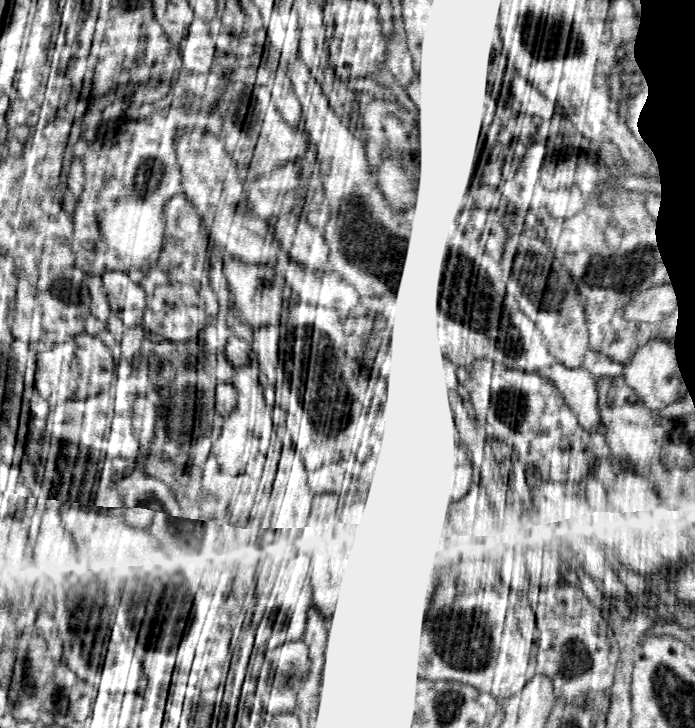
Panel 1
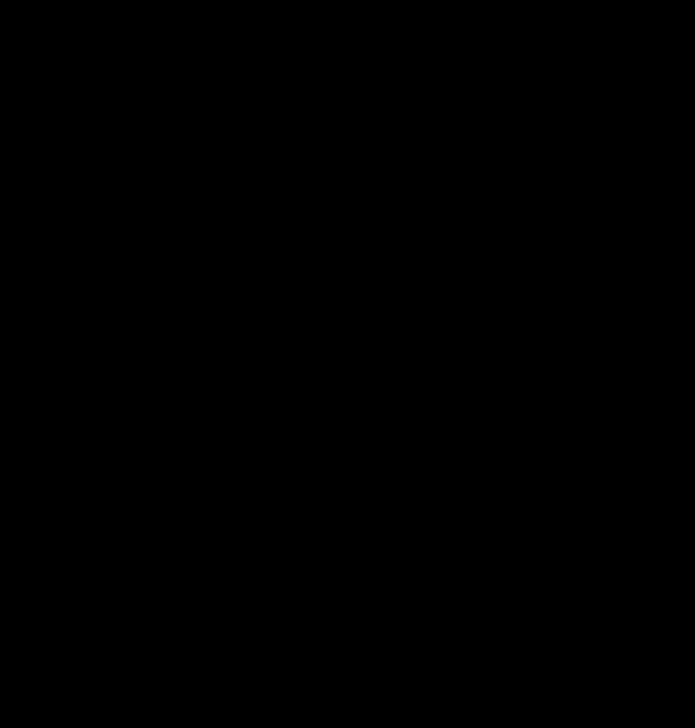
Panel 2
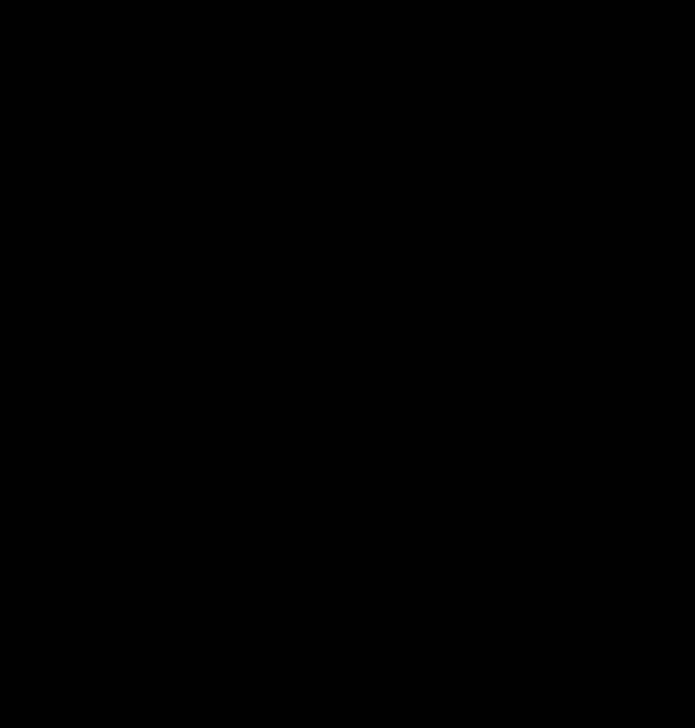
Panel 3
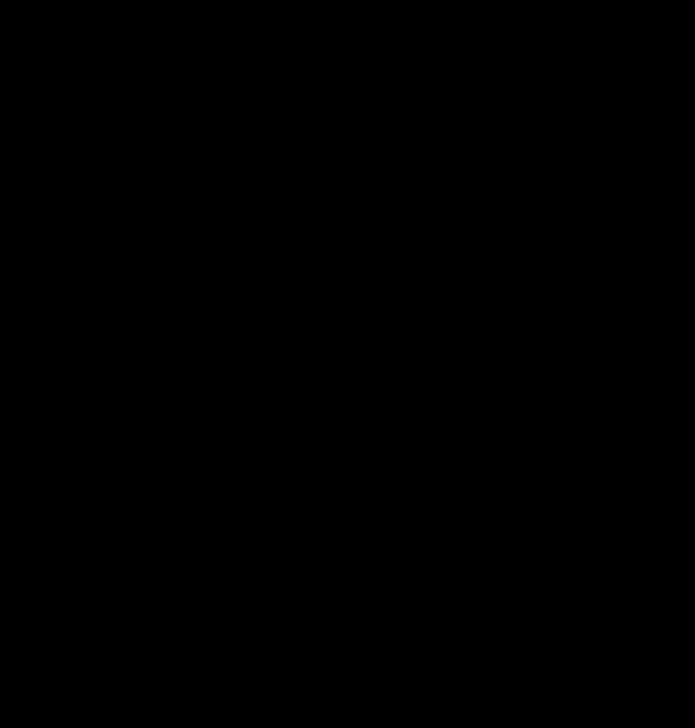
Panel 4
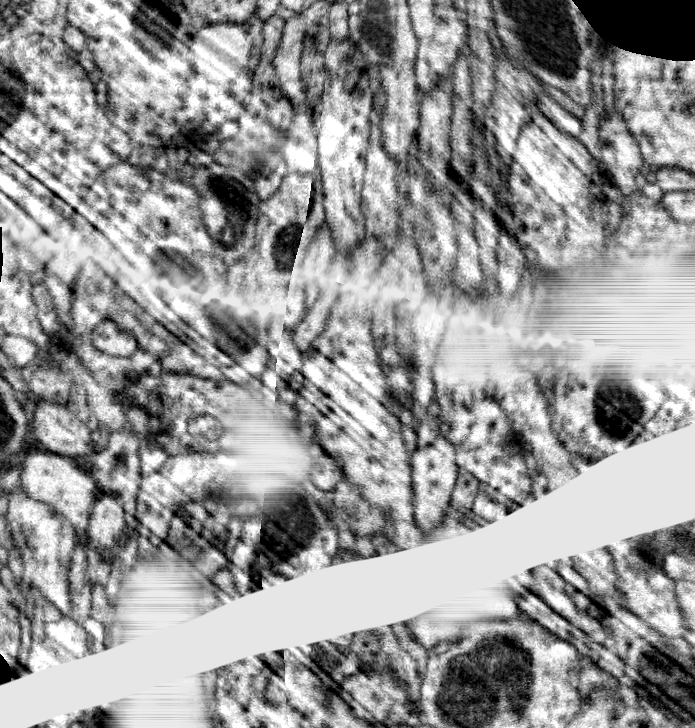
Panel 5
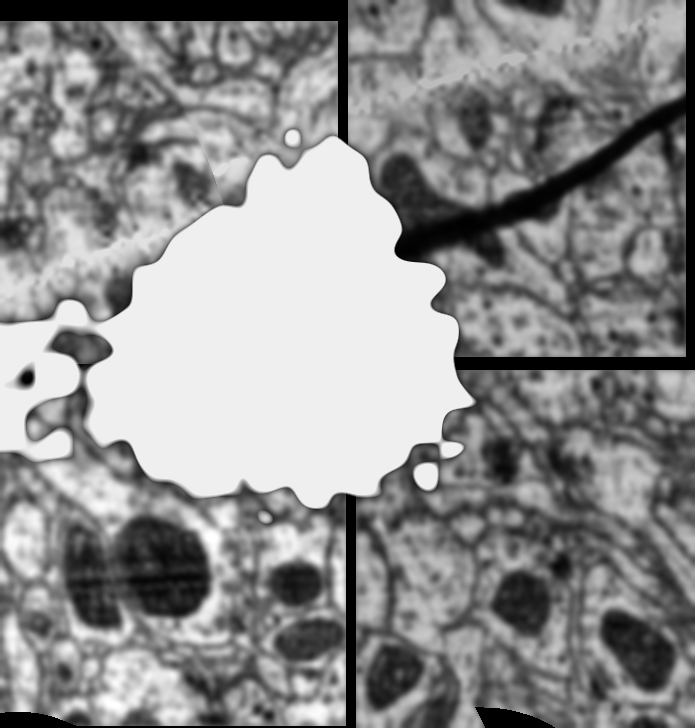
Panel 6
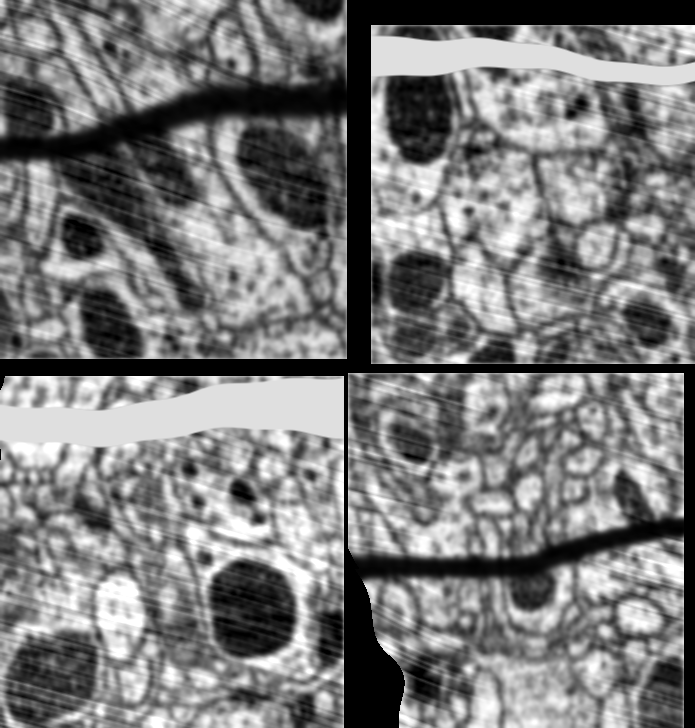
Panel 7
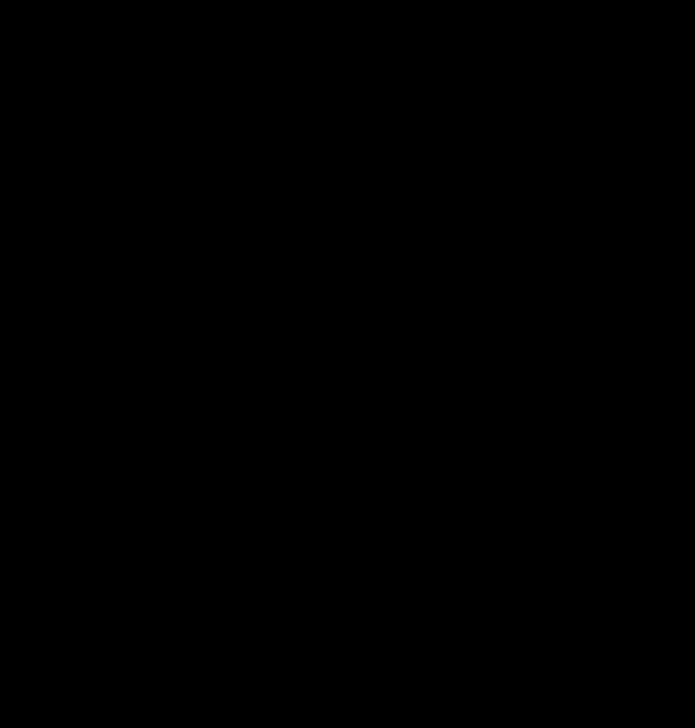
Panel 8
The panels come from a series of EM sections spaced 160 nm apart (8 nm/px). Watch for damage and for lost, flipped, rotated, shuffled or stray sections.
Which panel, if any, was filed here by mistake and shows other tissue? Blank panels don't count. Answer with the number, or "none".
none

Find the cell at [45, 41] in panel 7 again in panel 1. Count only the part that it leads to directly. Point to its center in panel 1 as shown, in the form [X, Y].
[199, 53]

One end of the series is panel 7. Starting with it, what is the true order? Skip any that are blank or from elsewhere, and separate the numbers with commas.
7, 6, 1, 5

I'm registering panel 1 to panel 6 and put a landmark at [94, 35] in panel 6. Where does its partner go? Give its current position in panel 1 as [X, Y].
[49, 12]

